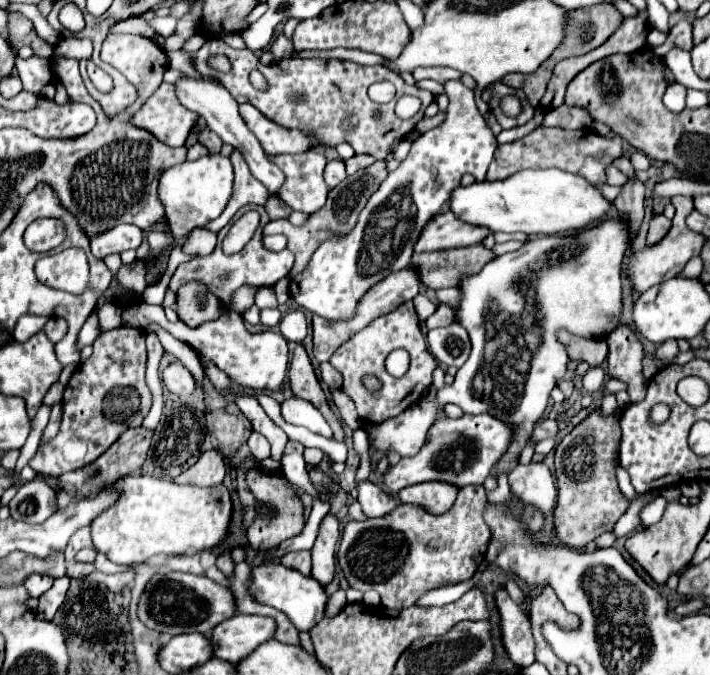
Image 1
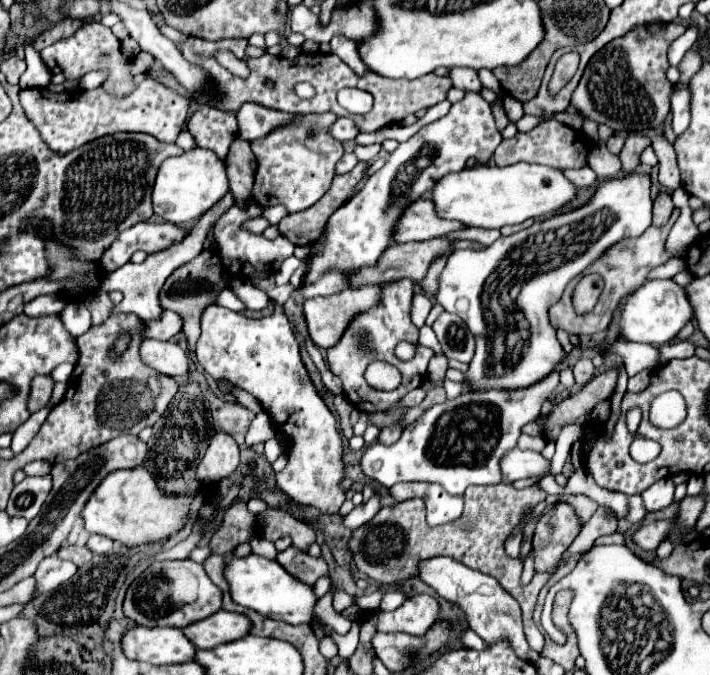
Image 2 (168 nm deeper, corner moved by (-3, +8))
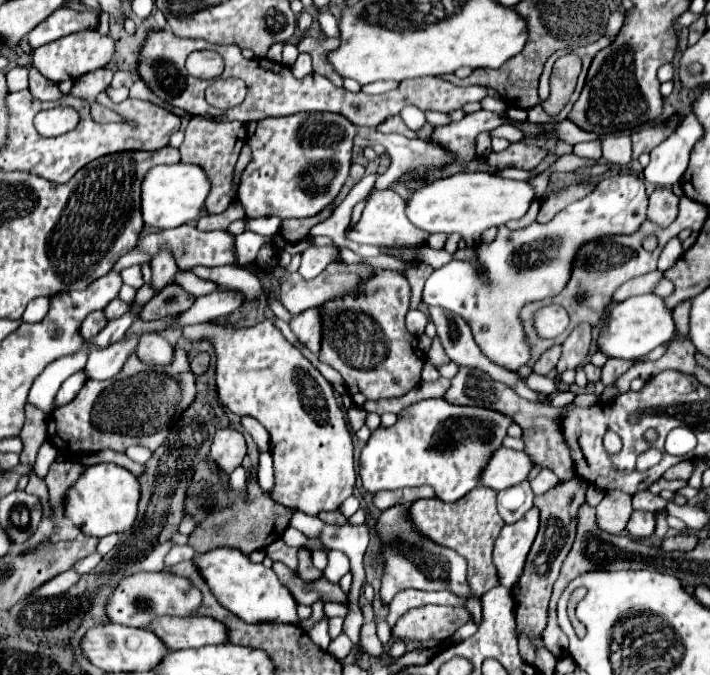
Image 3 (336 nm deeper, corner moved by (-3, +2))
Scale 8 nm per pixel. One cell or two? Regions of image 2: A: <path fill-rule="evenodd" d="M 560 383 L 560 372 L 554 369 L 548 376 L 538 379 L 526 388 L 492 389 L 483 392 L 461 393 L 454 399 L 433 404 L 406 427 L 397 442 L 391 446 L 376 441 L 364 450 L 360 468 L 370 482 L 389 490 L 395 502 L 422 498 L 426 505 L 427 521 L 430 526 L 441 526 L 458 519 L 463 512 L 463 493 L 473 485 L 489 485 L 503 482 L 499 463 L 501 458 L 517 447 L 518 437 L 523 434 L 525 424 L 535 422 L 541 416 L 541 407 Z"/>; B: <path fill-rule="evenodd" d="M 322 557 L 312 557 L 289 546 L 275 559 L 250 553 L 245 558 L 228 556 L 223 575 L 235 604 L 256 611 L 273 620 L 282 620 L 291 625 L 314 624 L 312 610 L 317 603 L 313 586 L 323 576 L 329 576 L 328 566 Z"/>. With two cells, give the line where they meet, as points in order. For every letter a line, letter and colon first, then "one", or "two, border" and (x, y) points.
A: two, border (388, 489), (394, 483), (427, 481), (441, 485), (453, 495), (462, 495)
B: two, border (275, 558), (295, 579), (299, 579), (312, 587)

